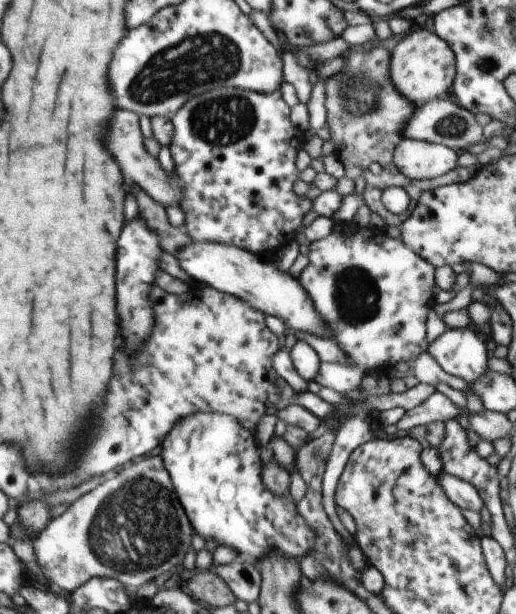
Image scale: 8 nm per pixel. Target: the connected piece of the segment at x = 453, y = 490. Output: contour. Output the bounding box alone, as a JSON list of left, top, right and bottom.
[437,470,484,513]

